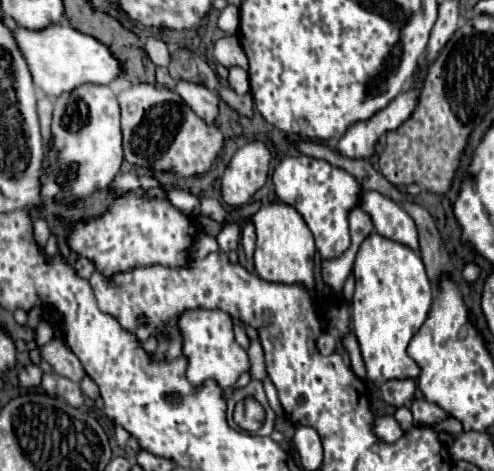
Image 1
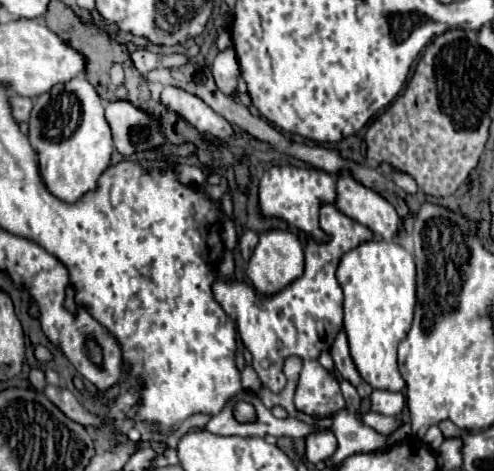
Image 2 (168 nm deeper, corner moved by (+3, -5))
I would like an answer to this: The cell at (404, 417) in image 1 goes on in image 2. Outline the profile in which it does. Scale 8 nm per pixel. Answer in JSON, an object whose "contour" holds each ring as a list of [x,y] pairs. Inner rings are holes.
{"contour":[[[367,412],[367,414],[359,414],[359,420],[367,426],[371,426],[373,430],[381,432],[381,434],[393,434],[401,428],[401,422],[399,418],[395,416],[383,416],[383,414],[377,414],[377,412]]]}

